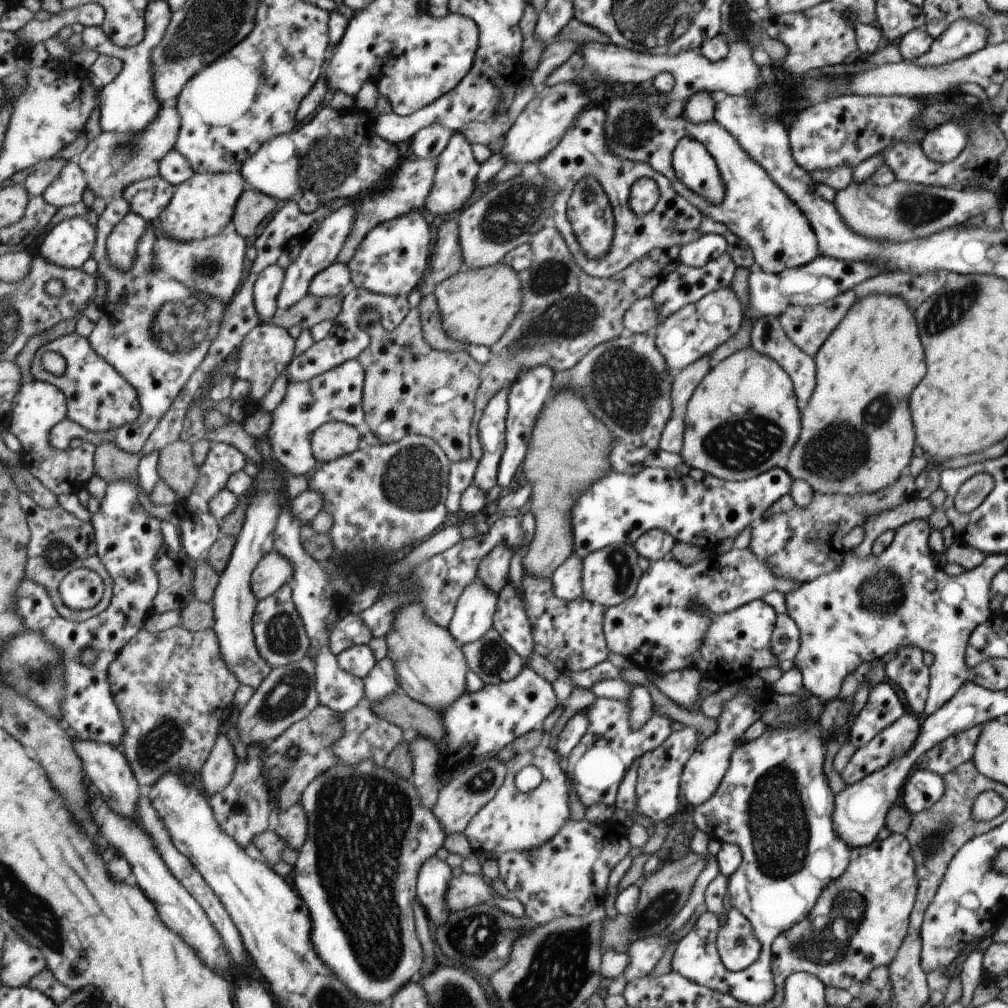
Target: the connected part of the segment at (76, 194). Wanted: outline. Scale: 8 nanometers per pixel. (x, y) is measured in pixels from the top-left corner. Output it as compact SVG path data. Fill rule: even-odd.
M75 158L64 166L60 176L47 188L43 196L48 204L63 209L81 203L88 187L86 172Z

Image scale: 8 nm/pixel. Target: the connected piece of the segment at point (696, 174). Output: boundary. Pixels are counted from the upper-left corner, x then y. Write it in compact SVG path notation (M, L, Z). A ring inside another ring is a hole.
M684 137L673 151L673 170L691 191L711 203L721 203L724 187L707 150L695 140Z

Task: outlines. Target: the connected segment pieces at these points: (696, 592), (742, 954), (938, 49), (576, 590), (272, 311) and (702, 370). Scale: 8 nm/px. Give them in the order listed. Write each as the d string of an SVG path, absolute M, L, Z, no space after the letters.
M731 548L719 552L717 558L684 565L673 556L666 556L659 561L651 562L649 568L642 572L634 594L616 606L606 608L602 630L605 632L606 646L610 652L619 654L629 663L636 665L643 673L651 676L667 673L684 667L690 667L690 655L702 645L703 634L710 624L710 614L730 612L747 602L762 599L765 594L776 591L781 595L793 593L803 583L786 577L778 577L762 560L757 559L748 548Z
M736 910L725 912L725 924L717 932L720 965L727 971L741 971L757 960L760 945L750 923Z
M959 19L932 41L925 54L911 62L921 67L937 66L978 52L986 46L989 30L979 21Z
M570 555L550 577L555 596L565 601L580 597L580 571L580 559Z
M277 263L258 275L254 285L254 300L257 313L264 318L263 322L271 322L271 318L280 313L278 295L286 278L286 270Z
M710 354L699 358L672 379L670 406L674 407L674 410L686 407L691 394L694 394L699 382L702 382L702 379L706 377L707 372L710 370L709 357Z

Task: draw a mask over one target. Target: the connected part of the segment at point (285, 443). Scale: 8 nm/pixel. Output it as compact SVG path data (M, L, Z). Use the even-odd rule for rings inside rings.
M356 359L305 383L288 382L286 394L272 412L273 420L267 436L272 442L274 454L291 475L311 474L317 460L312 450L311 438L315 430L332 421L342 421L348 426L364 429L362 412L362 385L364 371Z

